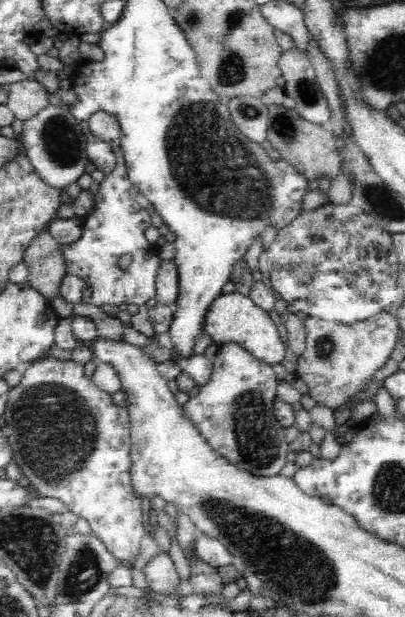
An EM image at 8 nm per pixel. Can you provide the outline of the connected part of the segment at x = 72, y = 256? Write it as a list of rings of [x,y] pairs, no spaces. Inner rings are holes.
[[[98,111],[89,118],[88,127],[98,139],[111,146],[117,165],[111,174],[101,181],[100,190],[94,196],[94,209],[82,220],[81,237],[61,249],[65,258],[66,274],[77,275],[83,279],[91,291],[90,302],[97,307],[119,306],[122,303],[135,303],[140,306],[155,297],[158,267],[162,263],[156,256],[156,246],[143,235],[152,225],[151,217],[136,201],[138,193],[128,177],[128,168],[120,144],[122,130],[117,118],[110,113]],[[125,253],[131,254],[132,261],[123,271],[118,261]]]

